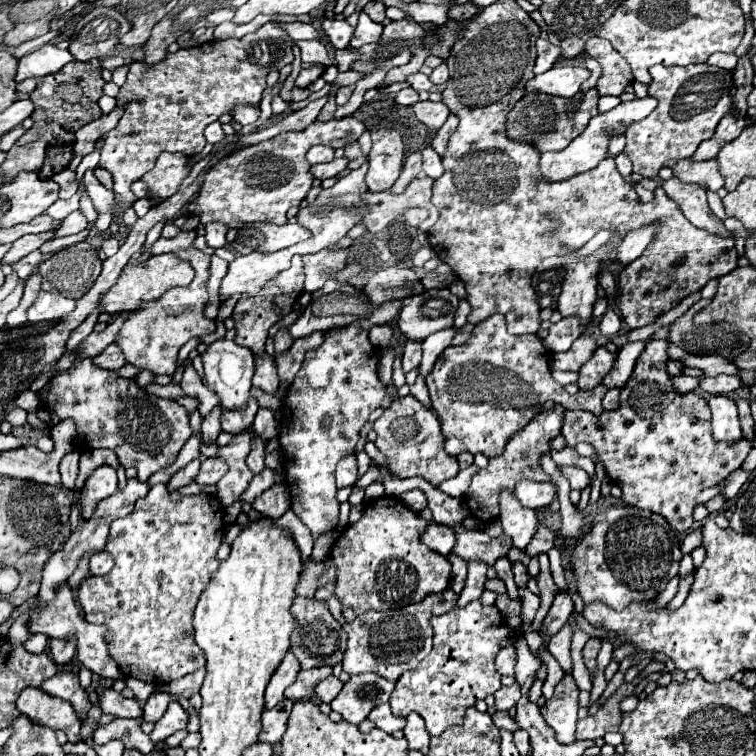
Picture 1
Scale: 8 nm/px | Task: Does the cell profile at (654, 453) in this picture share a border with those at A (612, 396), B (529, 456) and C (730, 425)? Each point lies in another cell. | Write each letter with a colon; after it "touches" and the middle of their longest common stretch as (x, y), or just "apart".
A: touches (619, 403)
B: touches (562, 422)
C: touches (712, 434)

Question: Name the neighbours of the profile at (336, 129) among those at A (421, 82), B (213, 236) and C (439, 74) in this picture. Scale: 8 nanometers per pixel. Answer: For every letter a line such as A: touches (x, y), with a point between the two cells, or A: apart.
A: apart
B: touches (217, 221)
C: apart

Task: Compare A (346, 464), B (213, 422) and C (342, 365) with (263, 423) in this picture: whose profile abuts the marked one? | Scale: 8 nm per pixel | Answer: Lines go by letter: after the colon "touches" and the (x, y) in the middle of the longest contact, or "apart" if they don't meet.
A: apart
B: apart
C: touches (278, 430)

